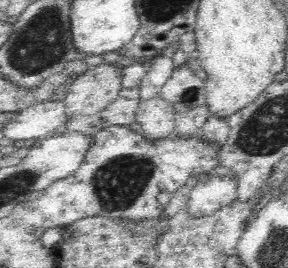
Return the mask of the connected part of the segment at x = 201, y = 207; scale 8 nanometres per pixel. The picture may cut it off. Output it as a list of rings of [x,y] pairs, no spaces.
[[[211,175],[189,191],[188,209],[194,215],[211,214],[237,199],[237,187],[238,181],[232,177]]]

